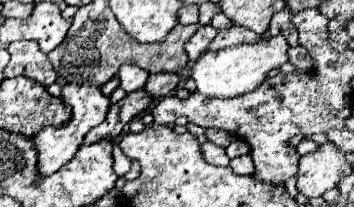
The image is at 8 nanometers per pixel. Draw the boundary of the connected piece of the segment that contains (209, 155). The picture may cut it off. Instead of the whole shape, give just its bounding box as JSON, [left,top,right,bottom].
[202,142,230,166]

